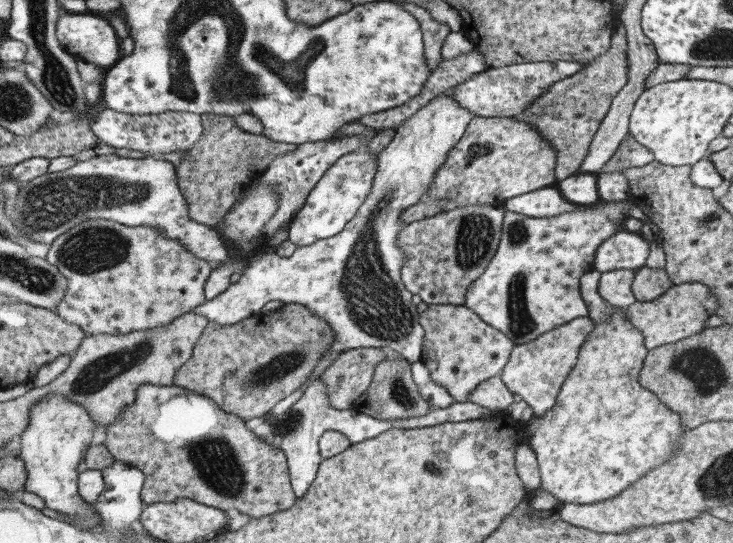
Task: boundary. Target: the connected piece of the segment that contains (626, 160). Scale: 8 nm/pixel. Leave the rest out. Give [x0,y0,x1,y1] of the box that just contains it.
[596,134,654,176]

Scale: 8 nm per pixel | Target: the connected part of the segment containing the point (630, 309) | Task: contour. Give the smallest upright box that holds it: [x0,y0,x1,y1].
[624,282,717,349]

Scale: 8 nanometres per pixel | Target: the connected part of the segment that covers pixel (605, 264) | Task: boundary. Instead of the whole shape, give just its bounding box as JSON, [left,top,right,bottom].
[592,231,649,273]

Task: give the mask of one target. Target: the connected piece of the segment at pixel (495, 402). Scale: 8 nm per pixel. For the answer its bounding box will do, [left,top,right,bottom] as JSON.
[467,375,513,412]

